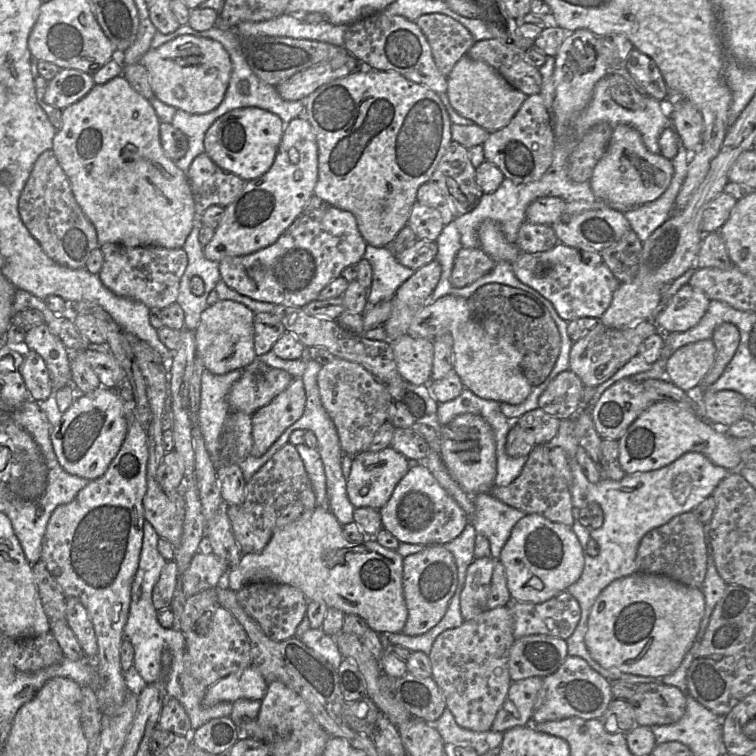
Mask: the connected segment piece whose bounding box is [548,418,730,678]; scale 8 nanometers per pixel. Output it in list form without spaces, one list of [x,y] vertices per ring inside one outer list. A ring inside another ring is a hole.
[[[574,418],[560,420],[557,434],[548,445],[550,448],[562,448],[567,455],[572,475],[570,492],[573,507],[581,509],[590,503],[597,503],[603,511],[603,524],[598,529],[590,530],[589,533],[590,538],[599,545],[599,554],[591,557],[587,554],[586,547],[584,548],[582,574],[566,589],[577,600],[581,610],[579,622],[572,635],[566,639],[566,644],[569,656],[582,658],[593,670],[602,673],[606,678],[608,674],[621,671],[600,666],[593,660],[585,645],[588,616],[593,603],[611,582],[637,571],[637,549],[645,534],[666,524],[675,516],[694,510],[703,500],[712,495],[717,485],[730,471],[713,464],[702,453],[690,451],[656,470],[626,474],[620,481],[600,479],[597,483],[591,483],[576,460],[576,452],[580,444]]]

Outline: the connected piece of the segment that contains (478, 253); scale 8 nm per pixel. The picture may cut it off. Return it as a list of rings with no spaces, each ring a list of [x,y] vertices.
[[[463,247],[458,251],[450,281],[454,287],[467,286],[490,272],[495,262],[480,247]]]

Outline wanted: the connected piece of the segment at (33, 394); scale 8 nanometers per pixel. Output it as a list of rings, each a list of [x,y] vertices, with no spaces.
[[[27,351],[19,371],[31,399],[45,401],[53,394],[49,371],[36,352]]]

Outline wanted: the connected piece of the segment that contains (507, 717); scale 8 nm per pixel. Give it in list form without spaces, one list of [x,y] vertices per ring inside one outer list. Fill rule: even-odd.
[[[532,676],[512,682],[490,730],[504,733],[514,727],[532,725],[533,707],[543,678]]]

